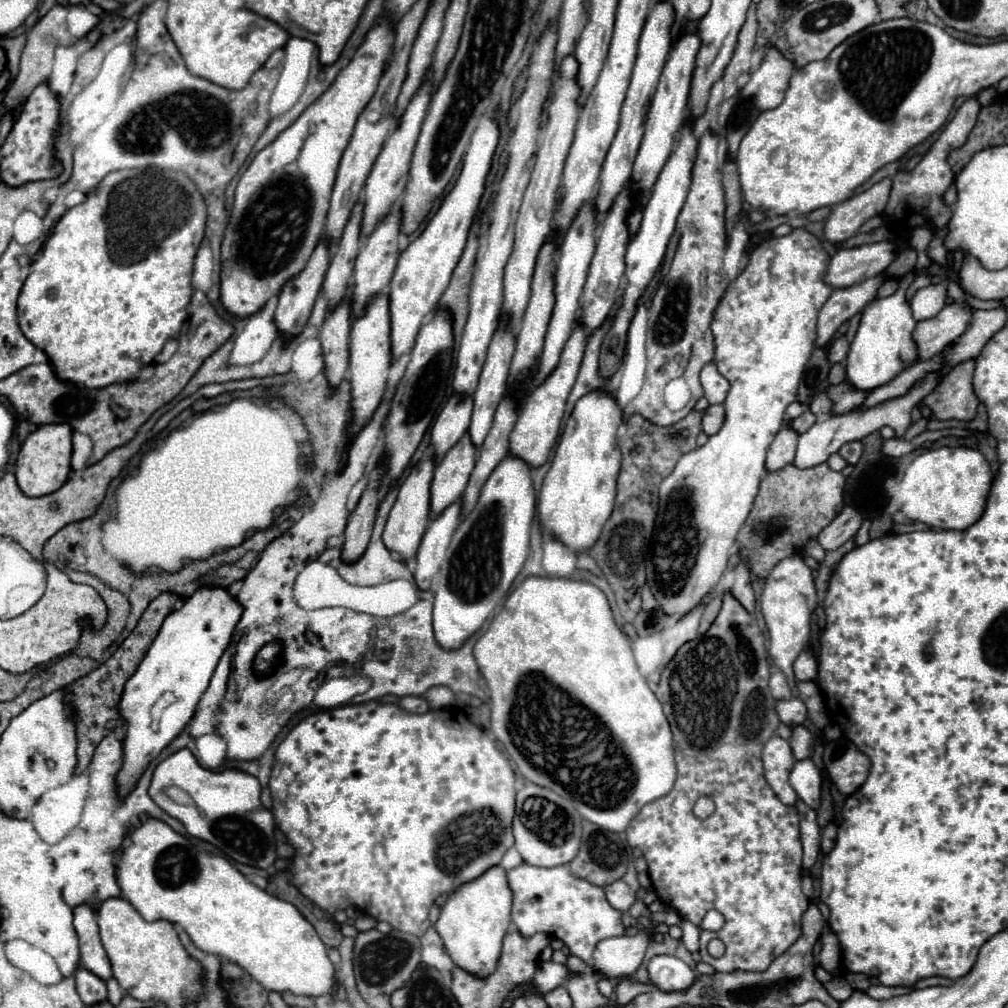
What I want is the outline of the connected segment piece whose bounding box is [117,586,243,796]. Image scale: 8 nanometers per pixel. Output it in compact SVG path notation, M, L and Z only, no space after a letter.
M203 586L189 596L179 610L173 610L165 618L137 672L127 680L119 704L121 714L127 720L127 734L123 738L125 758L121 772L117 774L121 796L127 796L127 792L133 790L135 780L139 780L149 762L189 724L241 616L243 606L227 588Z

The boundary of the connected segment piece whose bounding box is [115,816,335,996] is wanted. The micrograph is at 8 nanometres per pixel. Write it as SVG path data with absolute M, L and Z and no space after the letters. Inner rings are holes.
M153 816L143 818L141 826L129 832L127 844L119 850L115 860L115 868L123 898L127 898L145 920L167 920L181 924L197 948L219 954L241 968L247 968L247 972L267 990L303 996L333 994L335 968L327 958L325 944L319 940L315 928L301 916L301 912L293 904L279 900L247 882L245 876L224 856L199 852L185 836L177 834L163 820Z

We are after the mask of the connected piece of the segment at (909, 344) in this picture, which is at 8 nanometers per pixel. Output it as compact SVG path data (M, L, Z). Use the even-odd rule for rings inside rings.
M914 272L906 274L900 279L897 294L881 300L869 302L863 310L863 318L859 324L859 330L855 334L855 340L851 342L851 350L847 354L847 382L855 390L871 392L887 382L891 382L899 372L913 366L919 358L917 344L913 340L915 320L911 316L911 308L906 300L906 287L909 287L915 279Z

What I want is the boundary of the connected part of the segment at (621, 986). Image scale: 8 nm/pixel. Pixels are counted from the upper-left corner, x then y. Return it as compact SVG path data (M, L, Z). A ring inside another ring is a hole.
M621 980L615 988L615 994L617 994L617 1004L619 1006L625 1006L629 1004L635 996L643 994L643 992L651 992L655 986L651 982L647 984L639 984L637 980Z

